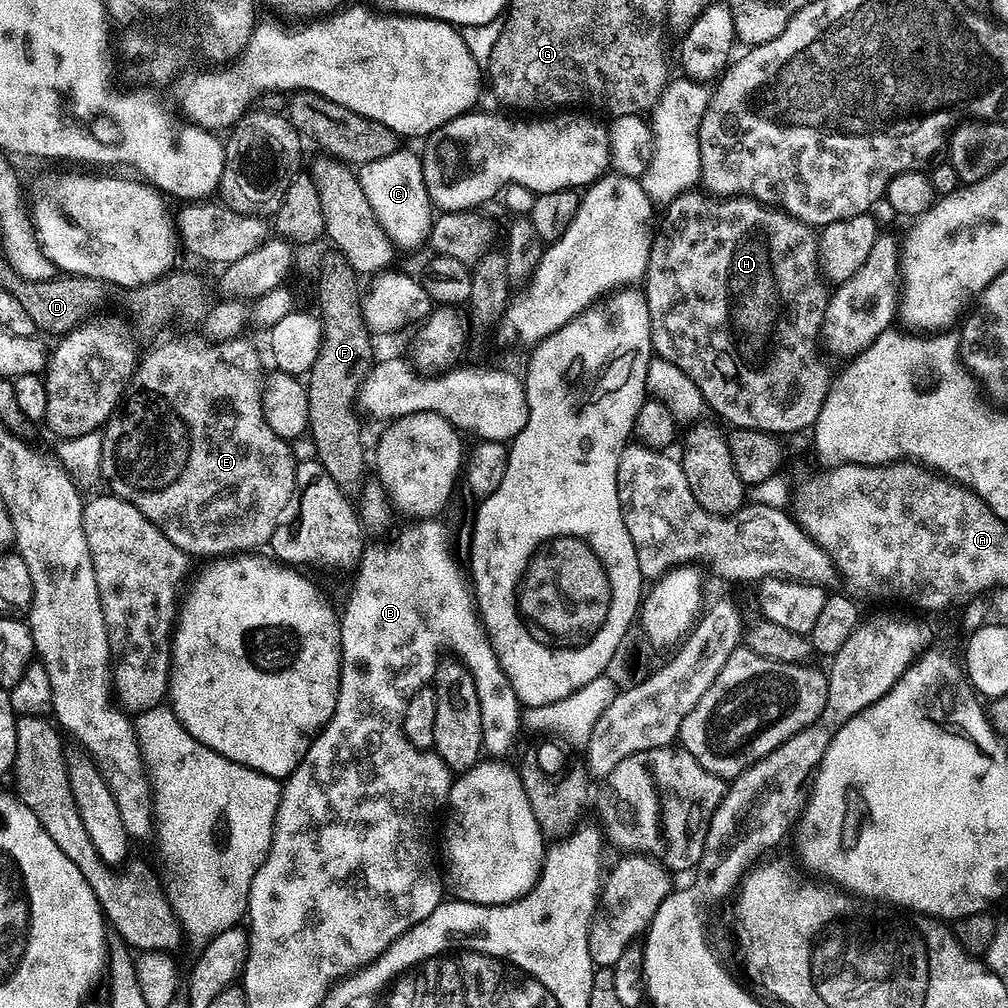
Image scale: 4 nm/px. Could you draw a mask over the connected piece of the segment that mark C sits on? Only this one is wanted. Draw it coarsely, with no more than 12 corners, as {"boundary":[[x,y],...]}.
{"boundary":[[401,150],[359,169],[370,206],[400,248],[432,235],[421,157]]}

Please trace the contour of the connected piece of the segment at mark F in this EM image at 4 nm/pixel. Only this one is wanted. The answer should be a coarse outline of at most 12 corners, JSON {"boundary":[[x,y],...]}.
{"boundary":[[328,320],[306,373],[314,456],[345,490],[366,474],[354,405],[374,363],[364,320]]}

